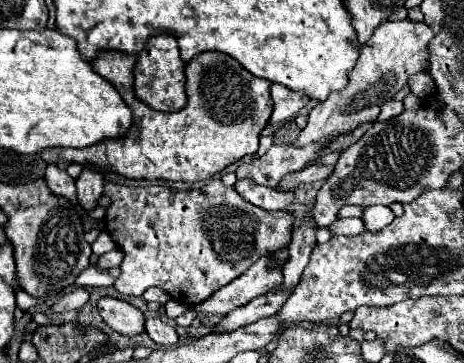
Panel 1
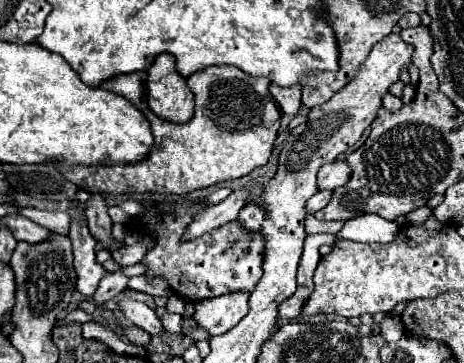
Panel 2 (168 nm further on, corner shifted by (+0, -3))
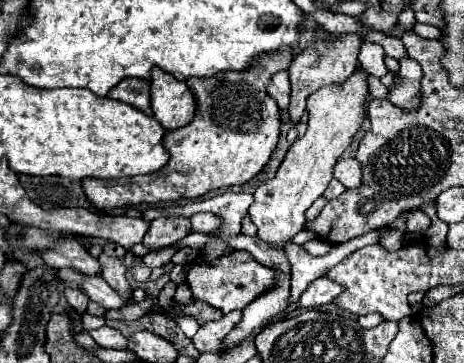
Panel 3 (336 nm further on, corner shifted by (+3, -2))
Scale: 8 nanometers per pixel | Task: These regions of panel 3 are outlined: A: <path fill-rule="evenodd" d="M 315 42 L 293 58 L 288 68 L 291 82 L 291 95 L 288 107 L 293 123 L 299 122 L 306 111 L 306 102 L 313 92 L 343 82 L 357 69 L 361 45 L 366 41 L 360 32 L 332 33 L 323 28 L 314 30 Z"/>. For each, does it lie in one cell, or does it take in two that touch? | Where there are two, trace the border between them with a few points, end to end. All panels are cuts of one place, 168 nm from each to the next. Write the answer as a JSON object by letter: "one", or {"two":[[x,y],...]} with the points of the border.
{"A":"one"}

